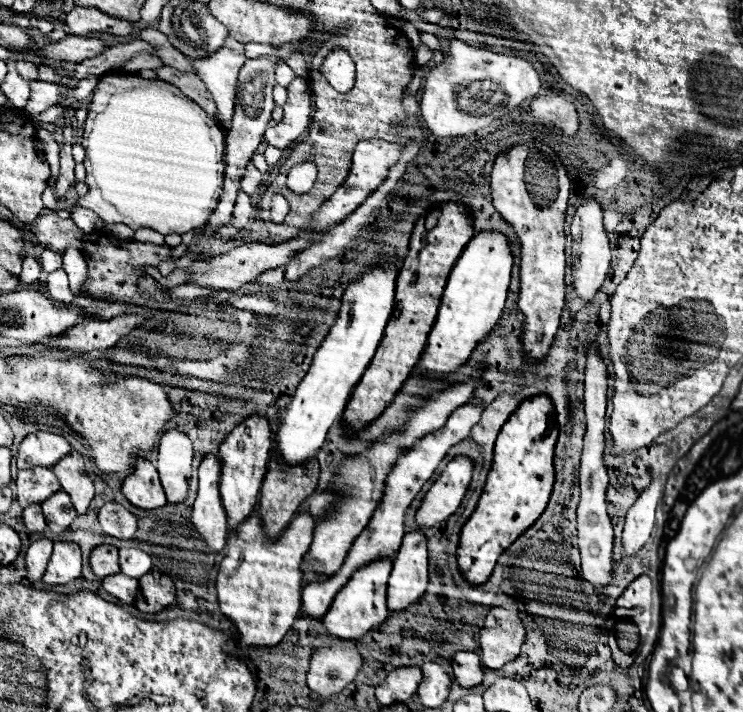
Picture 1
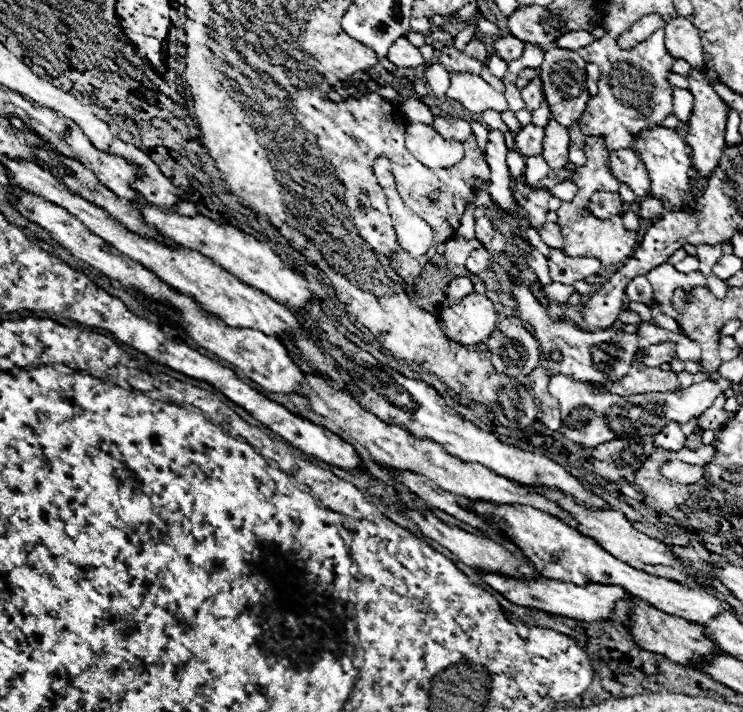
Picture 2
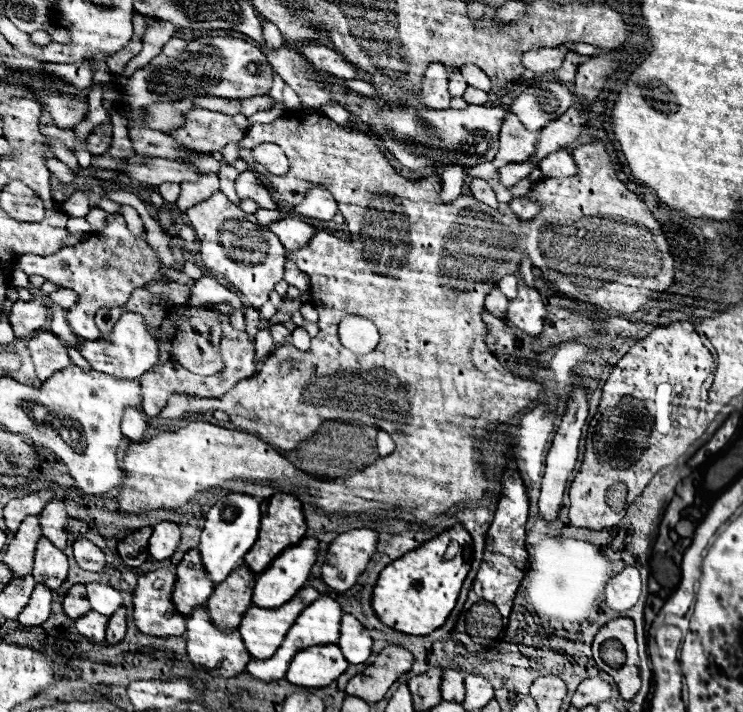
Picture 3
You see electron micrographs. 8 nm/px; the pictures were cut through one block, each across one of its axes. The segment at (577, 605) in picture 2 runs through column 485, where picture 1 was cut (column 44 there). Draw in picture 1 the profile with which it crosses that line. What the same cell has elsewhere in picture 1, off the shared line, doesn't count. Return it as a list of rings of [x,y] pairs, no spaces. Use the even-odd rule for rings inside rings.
[[[54,542],[54,552],[42,576],[46,584],[68,584],[80,576],[82,554],[76,542]]]

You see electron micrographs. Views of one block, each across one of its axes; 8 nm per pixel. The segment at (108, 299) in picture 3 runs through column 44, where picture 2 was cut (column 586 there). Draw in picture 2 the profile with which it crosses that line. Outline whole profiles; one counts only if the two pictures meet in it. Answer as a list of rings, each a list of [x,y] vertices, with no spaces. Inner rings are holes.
[[[550,248],[548,266],[550,266],[552,282],[560,282],[560,284],[572,284],[576,280],[586,280],[588,276],[598,274],[602,268],[600,260],[592,256],[572,258],[558,248]]]

